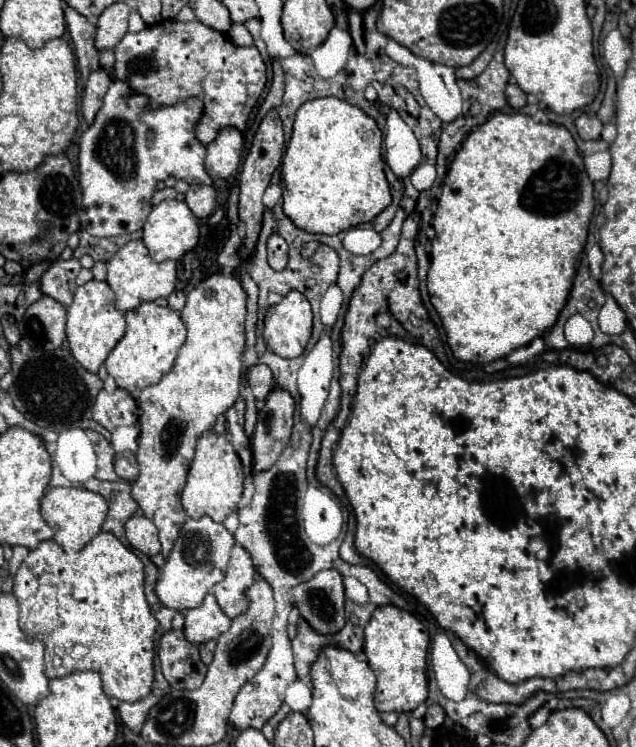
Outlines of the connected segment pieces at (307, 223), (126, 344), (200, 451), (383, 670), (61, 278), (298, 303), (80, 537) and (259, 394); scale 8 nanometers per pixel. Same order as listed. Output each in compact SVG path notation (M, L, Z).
M321 97L303 103L295 115L293 135L281 165L285 215L303 231L325 235L375 219L391 205L381 141L377 123L343 99Z
M153 301L141 303L137 309L127 311L127 331L115 345L115 349L105 359L107 373L125 391L145 389L161 381L165 373L171 371L175 357L185 343L185 325L177 311L169 307L159 307Z
M205 431L197 439L197 451L195 451L195 457L189 469L187 485L181 493L181 503L193 519L209 515L213 521L221 523L225 521L229 513L237 511L237 505L243 493L243 481L245 481L243 465L233 445L223 435L215 431Z
M381 605L375 609L371 621L365 627L363 651L369 661L369 667L377 677L375 707L379 713L411 713L417 705L427 699L427 649L429 633L423 623L417 621L411 613L395 605Z
M75 257L71 259L57 259L49 265L49 269L41 277L41 293L53 297L63 307L69 307L73 301L75 291L75 277L81 265Z
M289 291L279 305L271 305L265 313L263 339L279 357L299 357L313 329L313 315L307 297L299 291Z
M55 487L47 489L45 497L41 499L41 515L55 531L53 539L65 551L79 551L101 531L101 525L107 517L107 503L101 499L101 495L81 487Z
M265 363L253 365L249 369L249 373L247 373L247 381L249 381L249 385L251 385L253 393L255 393L255 399L259 399L259 401L265 399L271 393L271 389L275 387L273 373Z

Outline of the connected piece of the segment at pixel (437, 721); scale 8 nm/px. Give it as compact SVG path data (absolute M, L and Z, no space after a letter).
M433 703L433 705L429 705L427 715L425 715L423 721L425 721L425 725L427 725L429 729L435 729L435 727L443 725L443 719L445 719L445 711L443 711L443 707L437 705L437 703Z

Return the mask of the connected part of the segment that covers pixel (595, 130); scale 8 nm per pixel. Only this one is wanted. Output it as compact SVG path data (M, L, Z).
M581 115L577 121L577 133L581 139L599 139L601 137L601 129L603 129L603 123L595 117L595 115Z

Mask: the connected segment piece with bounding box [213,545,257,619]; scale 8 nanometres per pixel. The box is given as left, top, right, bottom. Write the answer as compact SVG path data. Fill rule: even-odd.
M235 545L231 549L231 561L225 573L225 579L213 587L213 595L217 597L219 607L229 619L243 615L249 607L249 599L245 591L253 585L257 571L253 567L251 555L241 547Z

